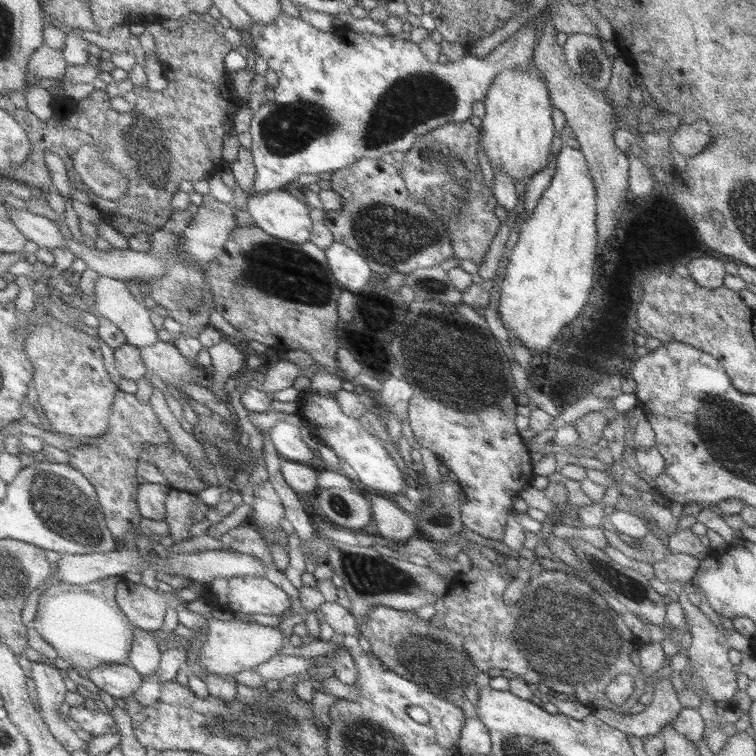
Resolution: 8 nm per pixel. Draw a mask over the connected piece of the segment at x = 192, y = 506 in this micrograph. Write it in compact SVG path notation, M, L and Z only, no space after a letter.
M170 489L168 496L168 518L166 522L170 526L170 536L174 538L174 542L180 543L188 538L192 538L190 528L194 526L194 513L196 513L196 505L203 501L198 494L186 492L184 490Z

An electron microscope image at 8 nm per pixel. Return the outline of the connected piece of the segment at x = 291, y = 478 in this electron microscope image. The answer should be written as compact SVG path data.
M283 457L282 471L286 480L302 496L306 497L319 491L318 478L320 478L321 467L291 461Z

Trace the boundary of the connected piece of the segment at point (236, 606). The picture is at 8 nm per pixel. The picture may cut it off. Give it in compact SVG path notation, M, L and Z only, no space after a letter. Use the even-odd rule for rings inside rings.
M268 577L216 578L208 586L209 601L215 608L229 609L233 613L274 614L290 610L292 598Z

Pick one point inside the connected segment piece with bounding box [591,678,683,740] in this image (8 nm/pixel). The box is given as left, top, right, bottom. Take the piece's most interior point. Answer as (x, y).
(664, 707)

